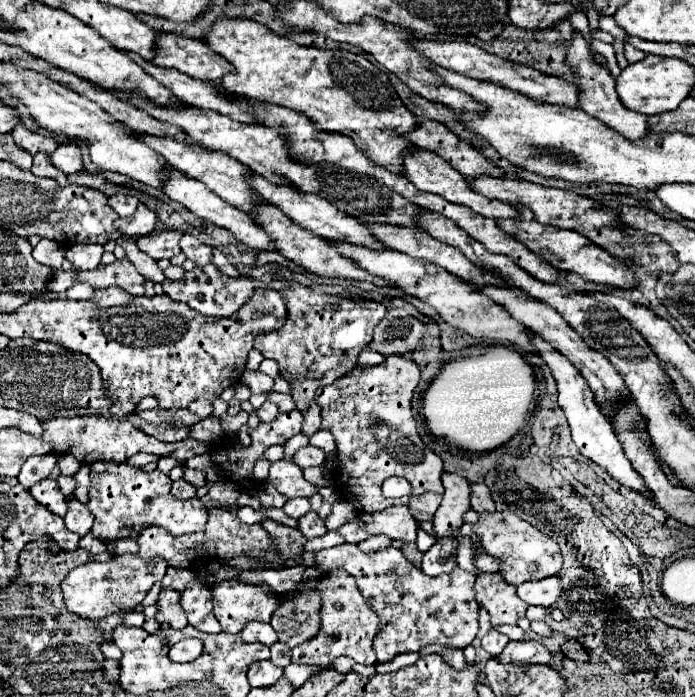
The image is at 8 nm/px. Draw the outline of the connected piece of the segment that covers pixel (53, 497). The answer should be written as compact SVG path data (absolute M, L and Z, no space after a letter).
M46 478L46 480L38 482L38 484L34 484L34 486L30 488L30 494L32 494L40 504L44 504L50 512L56 512L58 516L66 516L68 504L66 504L66 500L64 500L64 494L58 490L56 480Z

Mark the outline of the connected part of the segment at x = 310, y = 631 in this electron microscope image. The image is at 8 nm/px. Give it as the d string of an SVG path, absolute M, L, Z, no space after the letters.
M306 568L302 582L290 590L290 594L280 602L280 608L276 608L272 616L270 624L276 630L280 642L284 642L288 648L304 644L304 640L312 640L312 636L320 632L320 592L316 592L316 580L320 576L324 576L324 572L318 568Z

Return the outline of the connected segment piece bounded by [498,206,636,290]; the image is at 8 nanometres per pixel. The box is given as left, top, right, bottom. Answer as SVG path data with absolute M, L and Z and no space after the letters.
M516 206L516 208L520 210L522 220L500 220L498 226L506 234L514 236L518 242L528 246L532 252L536 252L550 266L554 266L558 270L564 270L564 272L576 272L588 282L606 284L610 288L630 290L630 288L636 286L634 272L624 262L620 262L618 258L610 256L604 248L600 248L598 244L590 242L586 236L582 236L582 234L578 234L574 230L564 230L564 228L556 228L556 226L544 226L544 224L534 220L534 214L528 208L524 208L524 206Z

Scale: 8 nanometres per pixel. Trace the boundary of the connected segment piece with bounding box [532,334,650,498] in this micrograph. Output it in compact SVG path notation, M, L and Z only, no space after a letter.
M538 334L532 336L532 344L540 350L542 360L552 370L552 376L554 376L554 380L558 384L558 404L560 404L560 408L566 414L566 420L568 420L570 430L572 430L572 440L578 446L580 454L586 456L588 460L592 460L594 464L598 464L600 468L604 468L604 472L610 478L614 478L618 484L640 492L644 498L650 498L650 492L644 486L642 476L638 476L638 472L630 466L630 460L626 458L626 454L622 450L622 444L620 444L620 440L618 440L612 424L602 416L600 408L594 402L594 394L588 388L586 380L580 376L580 372L576 372L576 368L560 352L556 352L548 342L544 342Z

